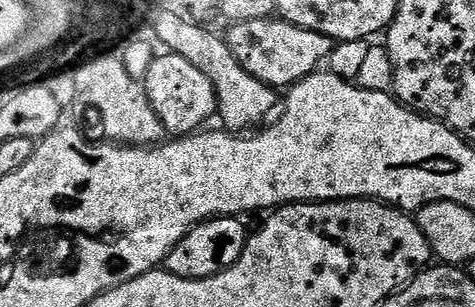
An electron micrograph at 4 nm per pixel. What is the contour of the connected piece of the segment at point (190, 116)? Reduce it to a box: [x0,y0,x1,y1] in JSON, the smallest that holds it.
[142,52,217,135]

